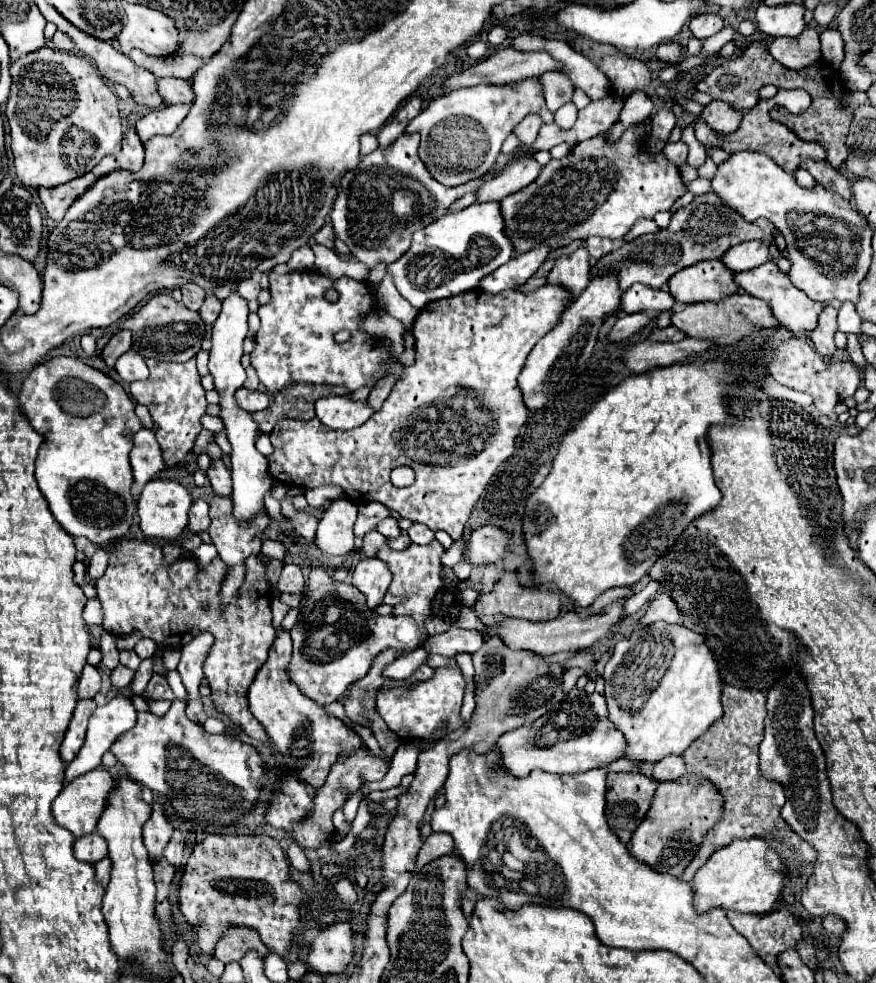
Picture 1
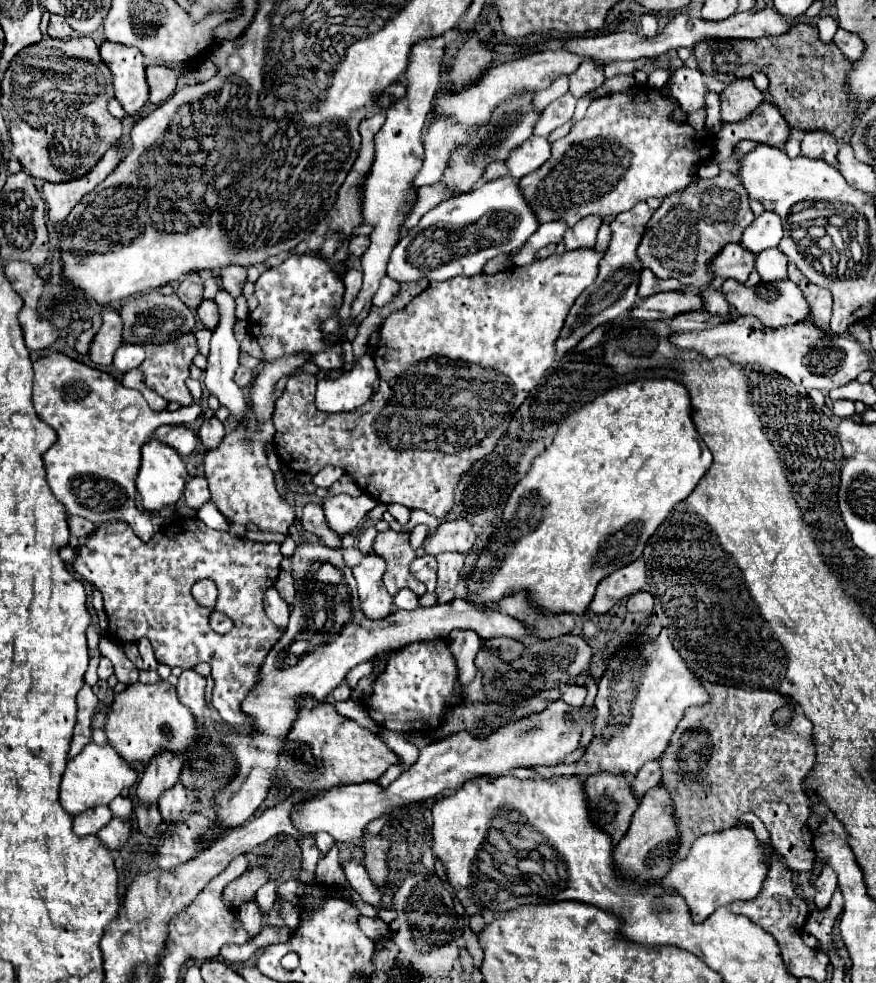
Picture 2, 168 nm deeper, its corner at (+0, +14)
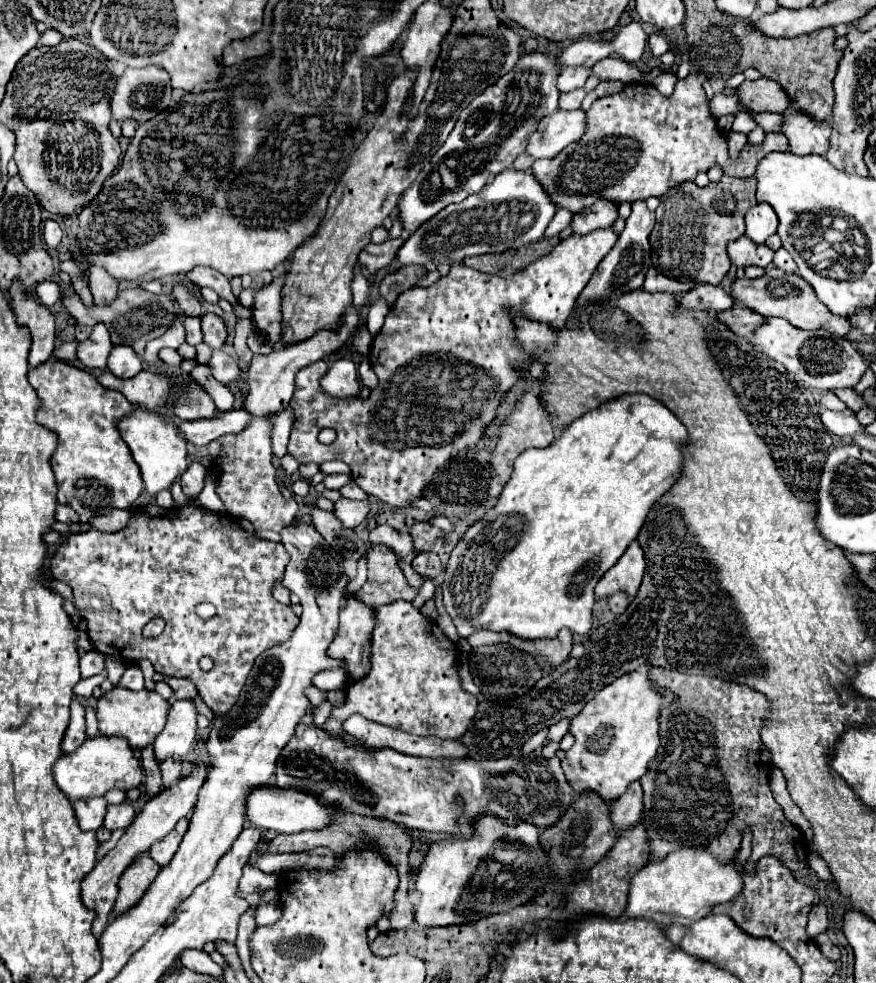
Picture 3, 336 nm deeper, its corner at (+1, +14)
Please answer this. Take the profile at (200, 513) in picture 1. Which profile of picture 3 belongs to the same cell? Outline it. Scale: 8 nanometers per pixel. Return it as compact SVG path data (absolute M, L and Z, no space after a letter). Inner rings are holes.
M198 461L190 463L190 467L184 471L184 475L180 477L180 485L186 497L196 497L202 491L202 479L206 475L206 467Z

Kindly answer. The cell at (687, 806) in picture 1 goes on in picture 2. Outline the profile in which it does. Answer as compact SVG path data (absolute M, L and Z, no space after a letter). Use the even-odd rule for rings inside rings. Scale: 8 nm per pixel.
M657 785L655 789L649 789L637 813L631 819L631 825L623 839L613 849L615 865L629 877L637 877L639 881L655 881L663 879L667 875L667 869L675 863L675 853L679 849L679 827L675 819L675 807L671 801L671 791L667 791L663 785Z

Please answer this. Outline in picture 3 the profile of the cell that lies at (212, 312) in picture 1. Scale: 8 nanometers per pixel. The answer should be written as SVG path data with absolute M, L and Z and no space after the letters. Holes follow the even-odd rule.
M206 313L202 317L202 333L204 333L204 343L210 349L222 349L226 337L228 337L224 321L214 313Z

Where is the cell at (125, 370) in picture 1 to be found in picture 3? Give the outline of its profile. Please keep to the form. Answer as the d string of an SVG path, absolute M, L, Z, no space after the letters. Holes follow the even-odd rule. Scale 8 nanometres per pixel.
M118 345L108 357L108 371L120 379L130 379L142 371L142 361L128 345Z

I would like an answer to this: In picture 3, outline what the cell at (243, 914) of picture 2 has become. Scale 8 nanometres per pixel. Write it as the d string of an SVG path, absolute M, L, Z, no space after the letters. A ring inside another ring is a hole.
M246 865L240 877L240 891L264 891L278 885L276 873L262 873L260 869Z

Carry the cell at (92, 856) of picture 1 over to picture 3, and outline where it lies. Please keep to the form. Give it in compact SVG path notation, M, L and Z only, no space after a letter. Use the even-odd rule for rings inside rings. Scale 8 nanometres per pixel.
M90 797L84 801L74 801L74 811L82 831L96 831L102 827L102 821L106 815L106 799Z

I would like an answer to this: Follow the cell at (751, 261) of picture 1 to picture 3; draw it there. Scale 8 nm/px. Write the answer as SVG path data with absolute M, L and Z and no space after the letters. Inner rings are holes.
M756 203L746 211L746 235L756 241L764 243L772 233L776 233L778 215L768 203Z

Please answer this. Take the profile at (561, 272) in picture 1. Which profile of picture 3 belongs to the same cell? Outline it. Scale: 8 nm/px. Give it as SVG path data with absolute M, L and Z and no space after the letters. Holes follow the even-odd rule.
M598 199L590 209L584 209L582 213L576 213L572 219L572 229L576 235L586 235L594 229L612 227L612 223L618 217L618 205L612 201Z

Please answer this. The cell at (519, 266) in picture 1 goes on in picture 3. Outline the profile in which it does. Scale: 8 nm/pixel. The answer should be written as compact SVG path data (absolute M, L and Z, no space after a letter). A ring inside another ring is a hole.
M558 209L558 213L556 213L556 215L554 215L554 219L550 221L550 225L548 225L548 229L546 229L544 237L546 237L546 239L550 239L550 237L558 235L566 225L570 225L572 217L574 217L574 213L572 213L572 211L568 211L568 209Z

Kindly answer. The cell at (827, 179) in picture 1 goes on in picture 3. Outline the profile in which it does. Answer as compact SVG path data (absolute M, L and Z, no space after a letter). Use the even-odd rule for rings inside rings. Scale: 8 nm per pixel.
M792 109L792 113L782 117L782 133L790 141L790 151L794 155L826 155L826 149L830 147L828 121L818 121L802 109Z

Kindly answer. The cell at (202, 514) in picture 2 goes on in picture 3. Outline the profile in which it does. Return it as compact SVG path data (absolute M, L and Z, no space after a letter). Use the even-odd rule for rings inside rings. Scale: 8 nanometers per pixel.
M208 469L206 479L204 479L204 489L202 493L196 497L196 503L202 505L204 509L210 509L212 513L224 513L226 509L222 509L222 501L216 493L216 485L214 485L216 477L214 477L214 469Z

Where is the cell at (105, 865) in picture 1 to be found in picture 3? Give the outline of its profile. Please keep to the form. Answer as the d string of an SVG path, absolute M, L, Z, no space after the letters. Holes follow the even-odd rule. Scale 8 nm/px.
M122 801L120 805L108 805L108 813L104 817L104 827L114 831L114 829L126 829L132 819L134 819L134 807L126 801Z

